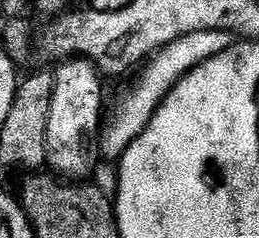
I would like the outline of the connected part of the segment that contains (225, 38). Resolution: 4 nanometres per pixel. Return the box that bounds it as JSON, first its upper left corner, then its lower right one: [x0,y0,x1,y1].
[98,30,238,160]

